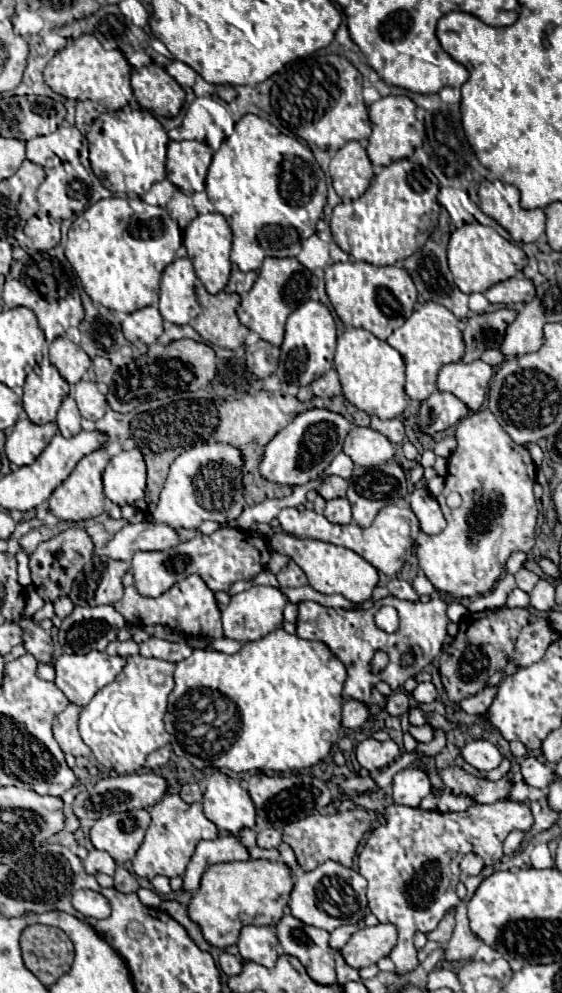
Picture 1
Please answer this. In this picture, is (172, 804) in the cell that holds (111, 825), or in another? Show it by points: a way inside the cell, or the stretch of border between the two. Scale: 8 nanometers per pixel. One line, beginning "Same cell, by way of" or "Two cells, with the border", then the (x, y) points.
Two cells, with the border (131, 862), (144, 841), (144, 836), (151, 820), (148, 810)

